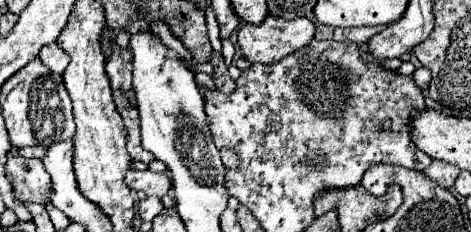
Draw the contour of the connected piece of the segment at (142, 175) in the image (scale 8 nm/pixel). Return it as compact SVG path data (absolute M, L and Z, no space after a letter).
M130 169L126 173L126 185L132 191L144 191L146 195L154 197L164 197L170 191L170 179L166 173L152 173L150 169L146 171L134 171Z

